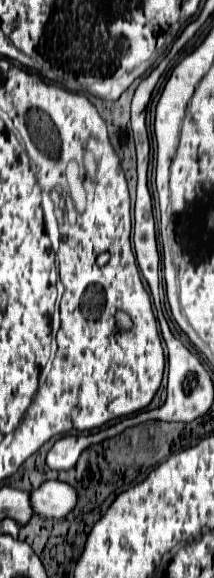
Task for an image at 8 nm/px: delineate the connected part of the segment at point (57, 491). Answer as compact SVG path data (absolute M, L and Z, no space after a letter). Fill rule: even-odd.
M50 480L30 492L34 514L42 518L64 518L76 506L76 490L64 482Z

